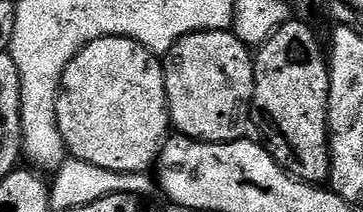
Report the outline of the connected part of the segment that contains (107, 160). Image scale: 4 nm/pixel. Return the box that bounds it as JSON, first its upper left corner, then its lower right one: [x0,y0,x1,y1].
[57,36,171,172]

